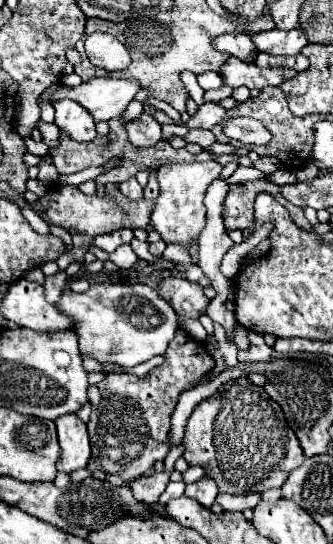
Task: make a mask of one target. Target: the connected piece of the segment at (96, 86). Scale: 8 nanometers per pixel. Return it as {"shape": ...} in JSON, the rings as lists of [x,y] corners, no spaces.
{"shape":[[[92,77],[90,81],[84,81],[72,89],[60,87],[52,99],[76,99],[96,121],[110,121],[126,111],[140,89],[140,81],[136,79]]]}

